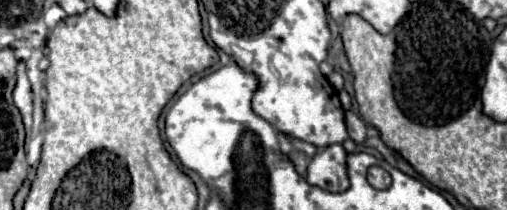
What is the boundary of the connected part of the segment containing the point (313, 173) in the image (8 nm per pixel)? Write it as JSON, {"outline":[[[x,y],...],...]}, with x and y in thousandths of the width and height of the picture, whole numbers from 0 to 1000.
{"outline":[[[671,681],[627,710],[607,786],[607,862],[647,919],[671,919],[690,890],[682,824],[682,719]]]}

